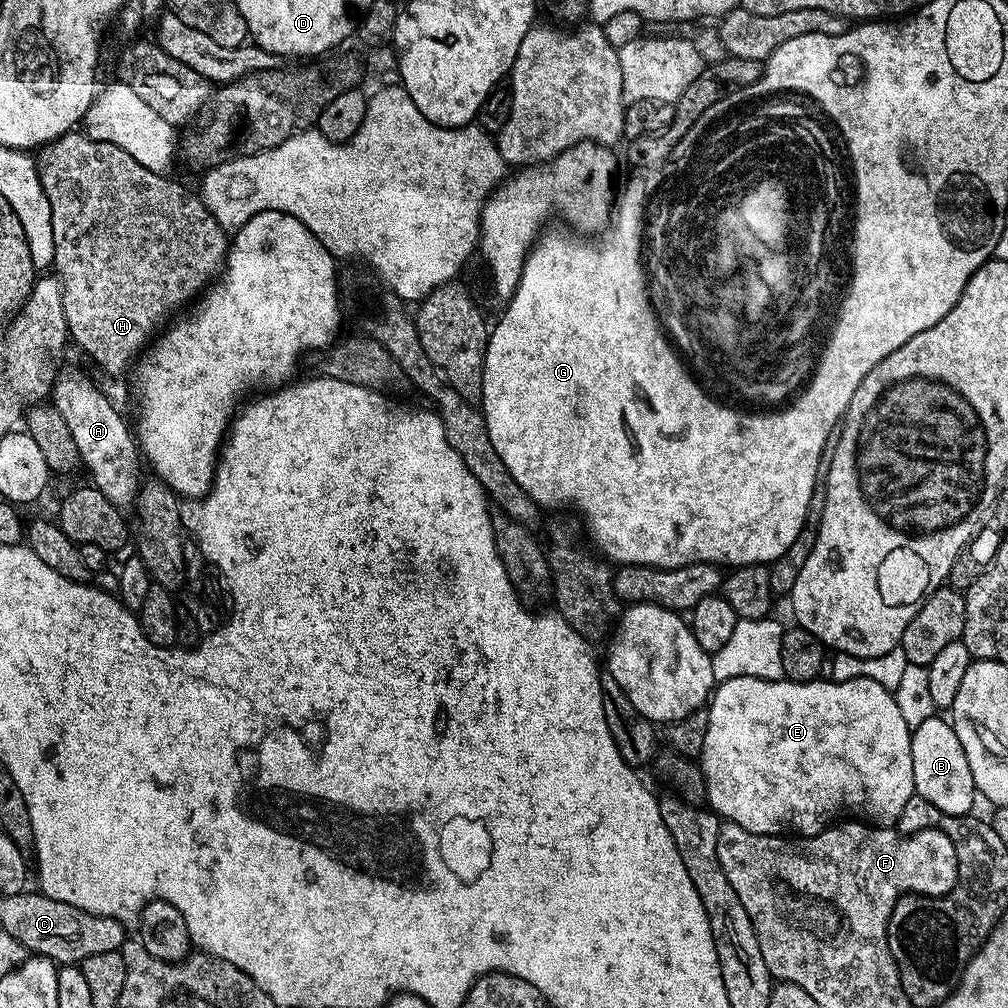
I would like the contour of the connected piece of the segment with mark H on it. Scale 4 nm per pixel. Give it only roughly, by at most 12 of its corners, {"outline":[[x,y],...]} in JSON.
{"outline":[[73,130],[35,157],[71,343],[120,376],[221,275],[195,191]]}

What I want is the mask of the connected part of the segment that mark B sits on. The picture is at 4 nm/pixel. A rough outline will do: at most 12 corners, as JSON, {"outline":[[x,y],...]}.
{"outline":[[934,715],[913,729],[913,788],[969,815],[978,793],[959,731]]}

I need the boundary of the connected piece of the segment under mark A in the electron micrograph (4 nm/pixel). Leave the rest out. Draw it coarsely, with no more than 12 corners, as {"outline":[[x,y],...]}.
{"outline":[[84,373],[55,377],[50,400],[93,487],[135,501],[130,426]]}

